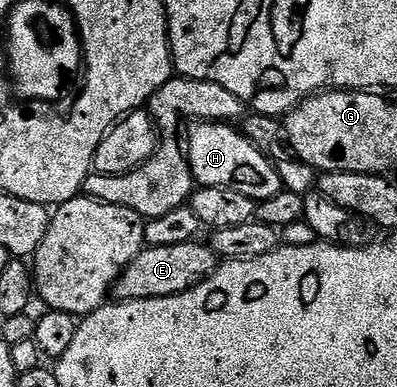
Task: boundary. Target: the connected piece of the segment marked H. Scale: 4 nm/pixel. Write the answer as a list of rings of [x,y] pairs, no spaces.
[[[201,120],[192,126],[189,138],[187,134],[187,153],[193,179],[198,185],[233,187],[256,202],[270,199],[283,189],[277,167],[255,142],[229,127],[232,125]]]

